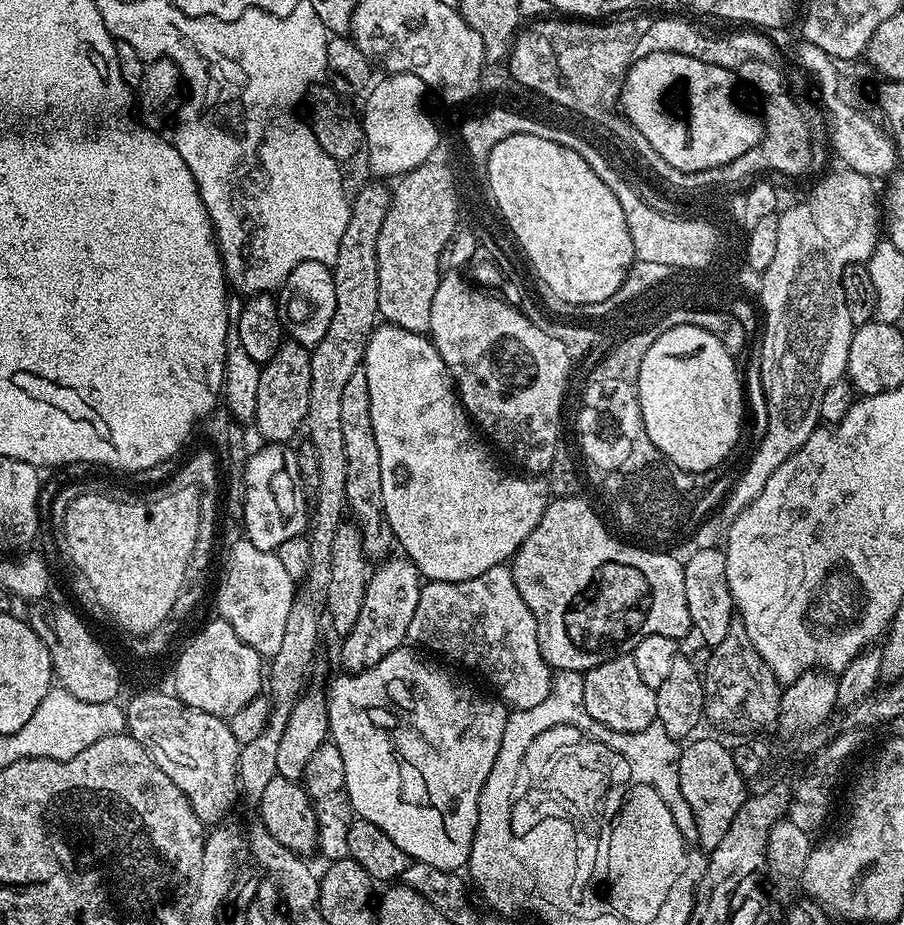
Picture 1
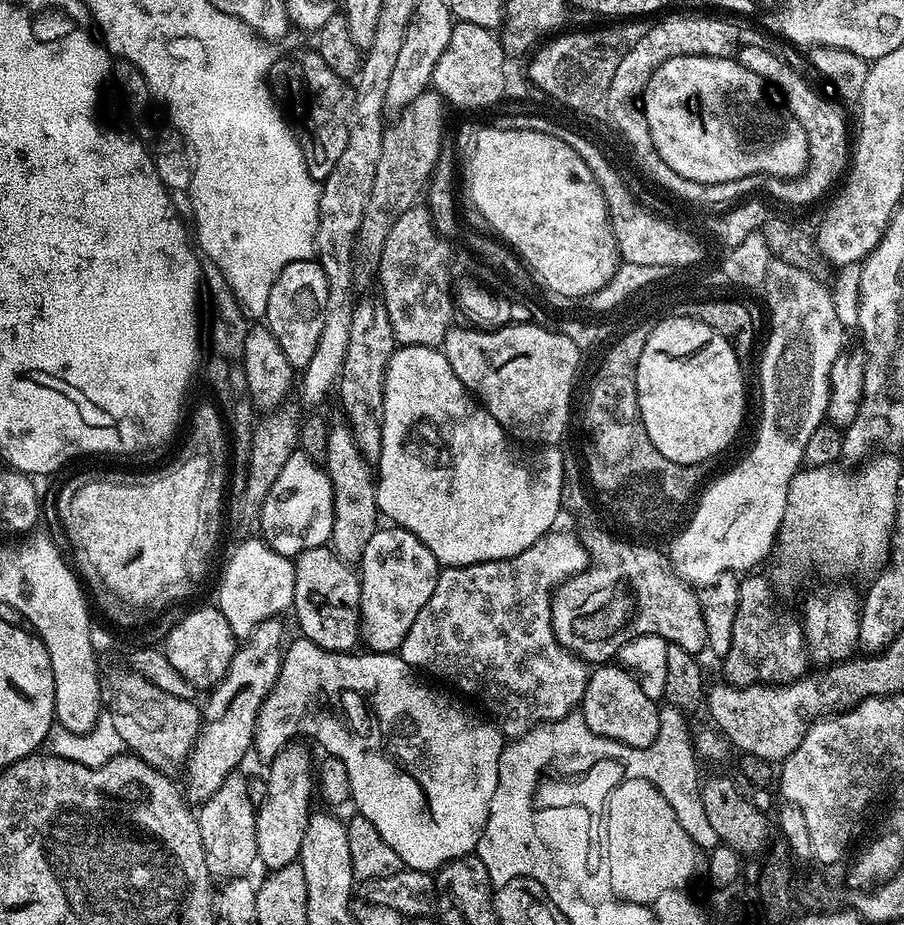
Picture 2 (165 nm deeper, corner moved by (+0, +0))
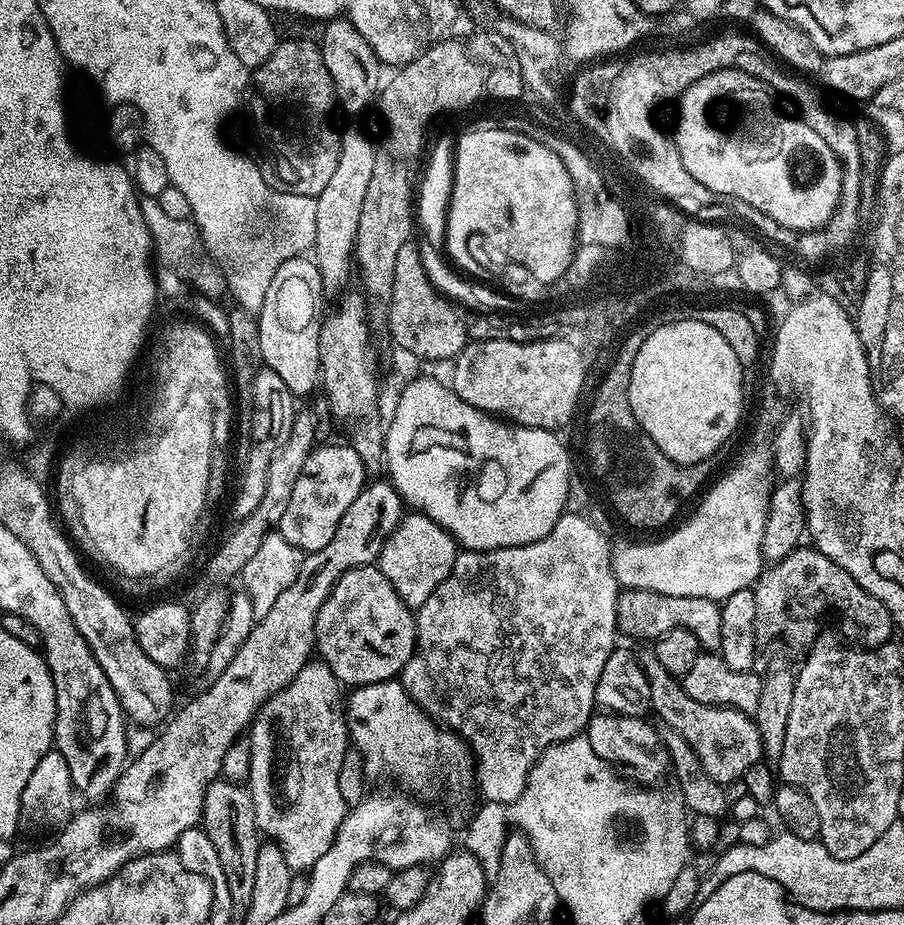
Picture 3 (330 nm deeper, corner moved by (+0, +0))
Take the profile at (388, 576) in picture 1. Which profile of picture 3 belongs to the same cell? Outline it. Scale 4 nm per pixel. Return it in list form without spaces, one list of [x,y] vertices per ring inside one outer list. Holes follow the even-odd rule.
[[[409,511],[400,525],[386,538],[380,551],[378,567],[382,575],[394,586],[403,604],[418,610],[438,590],[438,586],[452,573],[458,555],[456,539],[438,522],[423,512]]]

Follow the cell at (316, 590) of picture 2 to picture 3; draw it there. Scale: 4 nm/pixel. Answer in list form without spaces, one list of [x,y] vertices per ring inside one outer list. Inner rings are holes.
[[[361,564],[338,578],[330,590],[322,610],[318,610],[316,623],[316,647],[319,659],[330,666],[330,670],[339,678],[341,685],[359,686],[373,684],[383,680],[394,680],[403,672],[406,662],[416,649],[416,618],[413,609],[403,604],[400,595],[390,586],[390,582],[371,564]]]

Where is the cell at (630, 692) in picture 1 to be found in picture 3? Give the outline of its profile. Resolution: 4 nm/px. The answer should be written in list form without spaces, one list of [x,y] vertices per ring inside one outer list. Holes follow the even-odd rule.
[[[601,711],[588,721],[586,735],[590,746],[594,746],[594,754],[598,754],[598,758],[611,764],[629,781],[652,786],[655,785],[652,784],[655,780],[669,775],[670,761],[668,751],[661,746],[661,733],[659,731],[656,733],[646,721],[647,719],[639,716],[619,716],[616,712]]]

